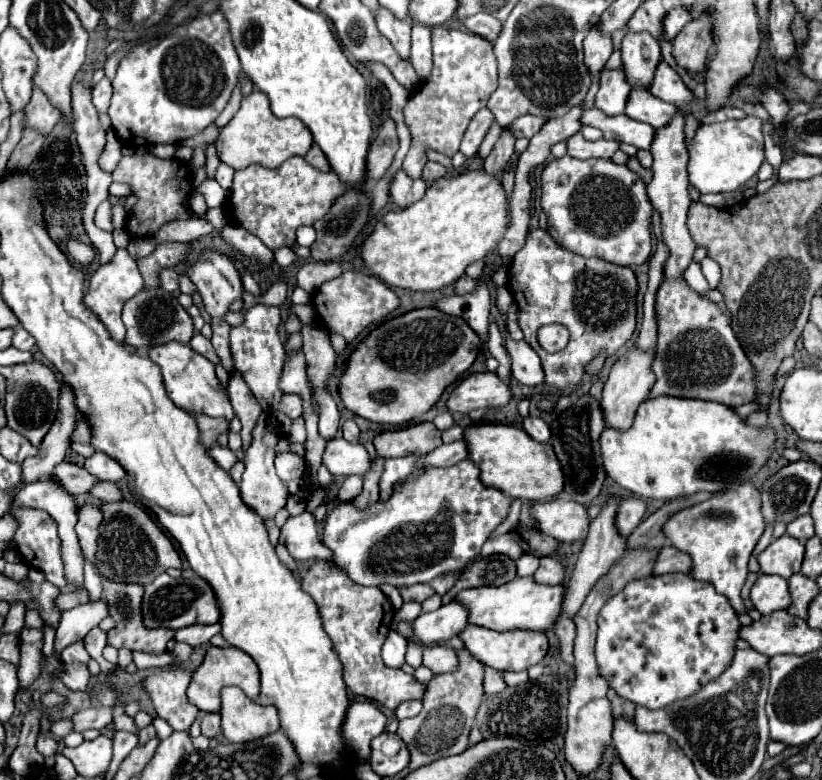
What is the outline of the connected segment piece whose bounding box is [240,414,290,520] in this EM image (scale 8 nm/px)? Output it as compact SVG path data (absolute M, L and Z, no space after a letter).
M262 414L258 420L258 426L252 432L252 444L244 454L246 472L242 474L242 482L240 482L240 496L242 496L244 504L250 506L262 520L274 518L276 512L286 506L288 496L290 496L288 486L276 476L276 470L274 470L274 456L276 456L274 446L276 446L276 442L278 442L278 432L268 422L268 416Z

